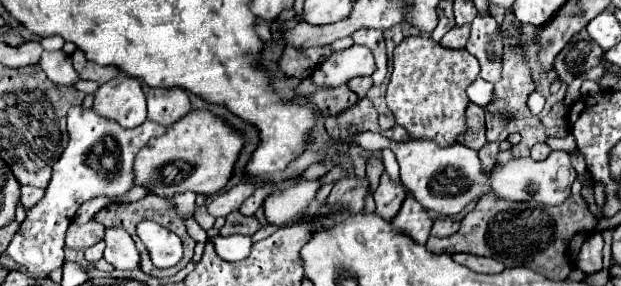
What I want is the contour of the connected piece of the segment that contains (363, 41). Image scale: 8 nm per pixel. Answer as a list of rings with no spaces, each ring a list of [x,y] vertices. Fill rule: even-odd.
[[[358,29],[352,39],[360,45],[366,45],[370,47],[370,51],[374,53],[374,59],[376,59],[376,73],[372,75],[374,79],[374,85],[380,85],[386,77],[386,65],[388,65],[388,55],[386,55],[386,45],[384,45],[384,33],[380,29]]]

